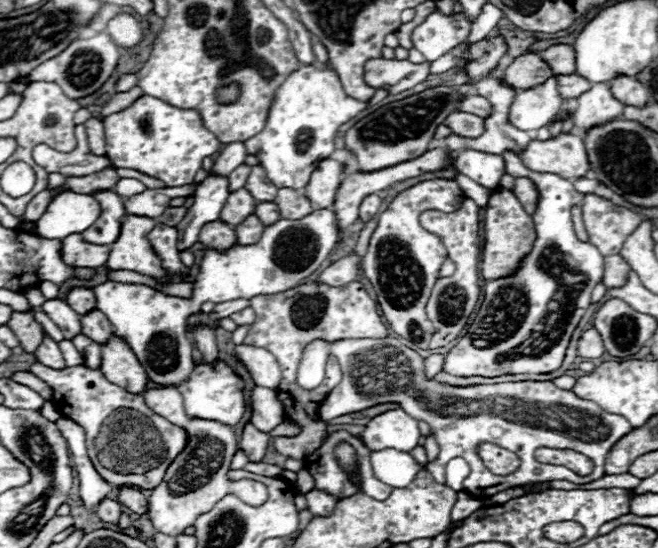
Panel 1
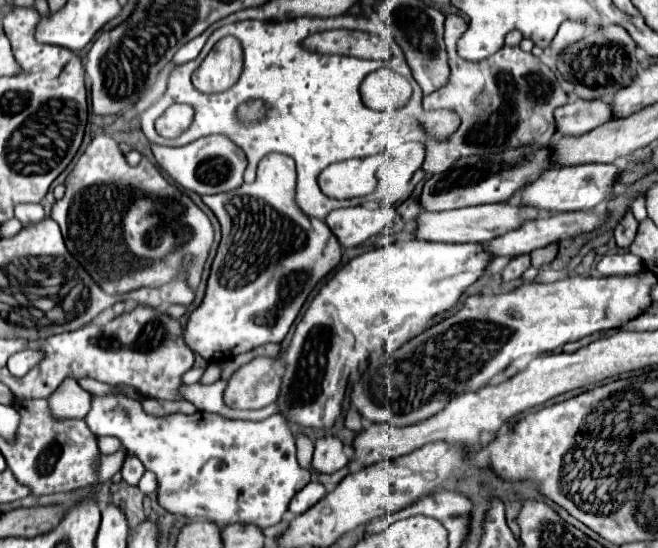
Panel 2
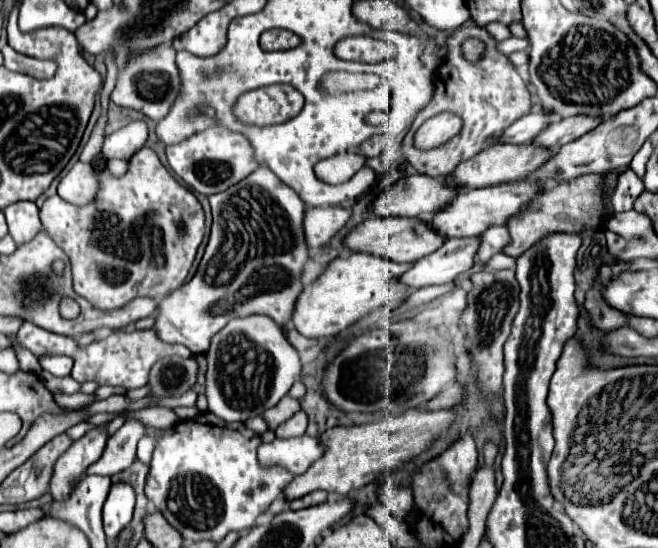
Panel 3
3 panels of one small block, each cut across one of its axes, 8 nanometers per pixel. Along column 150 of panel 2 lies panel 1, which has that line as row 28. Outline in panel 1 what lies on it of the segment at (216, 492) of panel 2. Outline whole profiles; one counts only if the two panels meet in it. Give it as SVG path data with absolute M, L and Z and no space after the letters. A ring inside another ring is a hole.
M432 12L428 18L412 32L414 48L424 54L428 62L442 58L446 52L468 40L472 22L462 12L450 16L442 12Z

